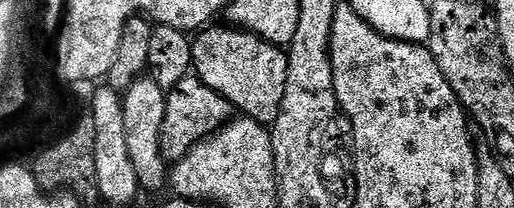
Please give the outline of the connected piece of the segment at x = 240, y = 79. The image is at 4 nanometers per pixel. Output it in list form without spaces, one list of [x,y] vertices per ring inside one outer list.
[[[227,24],[222,25],[204,29],[192,41],[194,73],[203,85],[225,96],[236,111],[242,112],[254,122],[274,123],[285,96],[288,55],[264,38]]]

